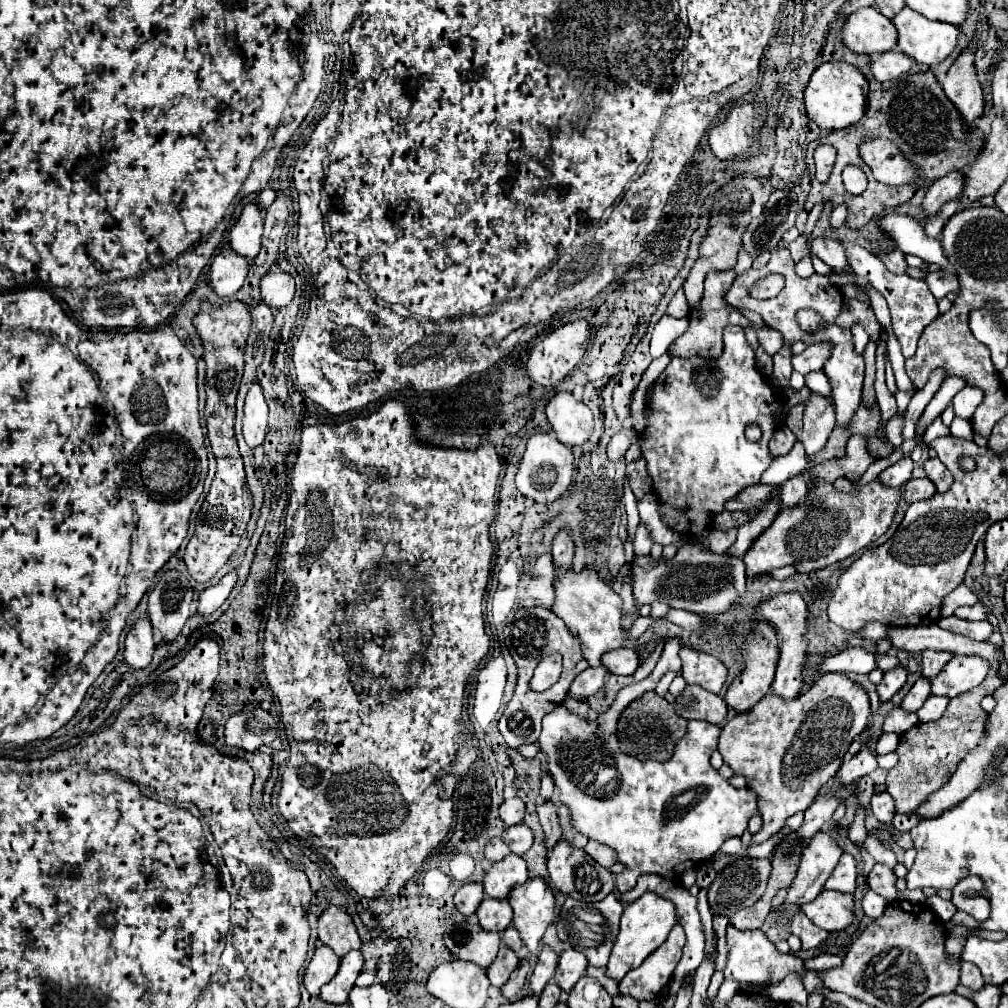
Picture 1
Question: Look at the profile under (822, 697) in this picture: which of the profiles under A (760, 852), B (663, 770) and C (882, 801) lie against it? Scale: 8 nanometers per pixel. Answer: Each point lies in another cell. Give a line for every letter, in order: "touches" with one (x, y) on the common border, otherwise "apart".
A: touches (767, 839)
B: touches (755, 797)
C: apart

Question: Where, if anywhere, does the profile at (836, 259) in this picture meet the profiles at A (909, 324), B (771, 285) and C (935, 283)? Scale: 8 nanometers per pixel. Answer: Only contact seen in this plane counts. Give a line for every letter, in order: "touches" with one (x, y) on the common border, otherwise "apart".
A: touches (846, 255)
B: apart
C: apart

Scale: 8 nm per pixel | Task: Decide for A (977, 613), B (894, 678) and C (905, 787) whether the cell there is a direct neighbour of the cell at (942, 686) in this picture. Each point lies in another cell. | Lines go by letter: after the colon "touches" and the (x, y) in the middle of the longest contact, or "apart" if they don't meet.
A: apart
B: apart
C: touches (973, 687)

